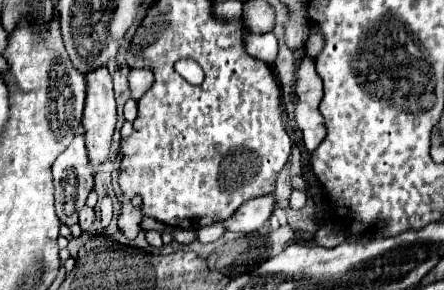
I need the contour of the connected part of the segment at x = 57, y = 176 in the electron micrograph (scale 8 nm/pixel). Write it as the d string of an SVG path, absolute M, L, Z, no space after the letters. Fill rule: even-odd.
M76 135L72 143L56 157L52 175L56 187L56 215L60 223L72 227L78 223L78 213L94 187L94 177L88 165L88 151L84 147L82 135Z

